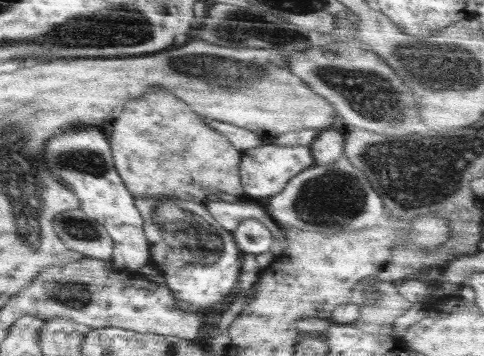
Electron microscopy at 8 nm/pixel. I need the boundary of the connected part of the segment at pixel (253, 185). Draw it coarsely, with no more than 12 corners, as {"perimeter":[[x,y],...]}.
{"perimeter":[[310,146],[242,151],[239,175],[252,199],[281,193],[315,164]]}

